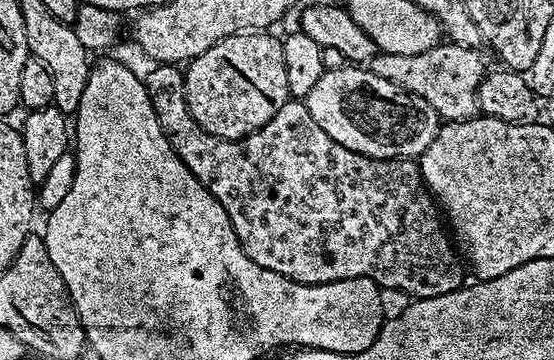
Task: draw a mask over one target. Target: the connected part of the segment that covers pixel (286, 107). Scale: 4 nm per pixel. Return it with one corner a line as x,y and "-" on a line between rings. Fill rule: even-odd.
157,63
152,67
154,69
149,74
144,74
143,80
147,95
151,99
151,107
159,119
159,127
165,138
171,143
175,155
179,155
179,159
189,168
191,175
195,175
195,179
199,179
199,183
203,183
203,187
218,201
223,207
223,211
227,211
227,215
231,219
231,227
235,227
237,243
243,247
247,259
259,263
259,267
263,267
267,271
275,271
279,275
289,277
304,285
322,285
332,281
366,277
374,281
381,289
399,287
399,291
407,291
410,298
413,299
447,295
466,284
466,266
447,232
447,225
439,212
438,202
434,201
432,193
425,186
420,164
416,160
407,157
387,157
384,159
368,157
343,147
343,143
335,143
335,139
331,139
331,135
327,135
327,131
323,131
323,127
319,127
319,123
315,123
315,119
311,119
311,111
301,99
285,101
283,107
279,107
279,111
275,111
273,118
263,128
255,130
251,135
240,137
234,141
216,137
203,131
203,127
199,127
199,123
195,123
195,119
187,107
184,72
173,63

